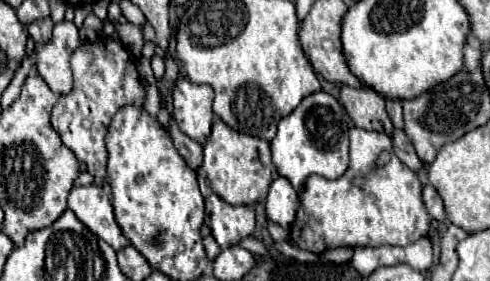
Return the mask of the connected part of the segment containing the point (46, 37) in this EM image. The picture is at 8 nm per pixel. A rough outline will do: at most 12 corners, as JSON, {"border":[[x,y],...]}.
{"border":[[47,16],[27,24],[35,44],[51,40],[55,22]]}

